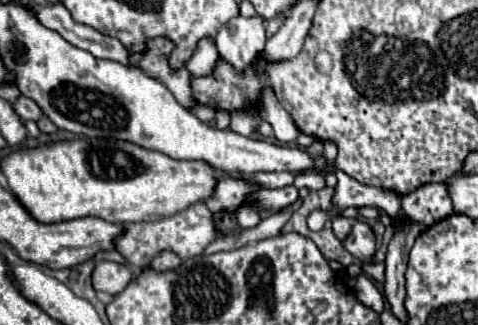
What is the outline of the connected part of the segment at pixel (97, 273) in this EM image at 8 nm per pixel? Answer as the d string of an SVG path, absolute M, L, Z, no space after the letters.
M96 262L94 272L92 272L92 284L94 290L102 290L108 294L118 294L122 292L130 280L136 276L136 272L124 264L116 264L116 262Z

